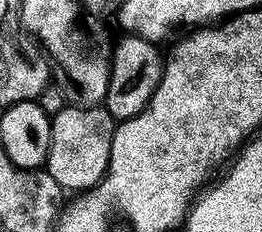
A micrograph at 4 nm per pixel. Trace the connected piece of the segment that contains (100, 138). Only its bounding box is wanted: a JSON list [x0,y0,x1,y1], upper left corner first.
[45,105,113,192]

